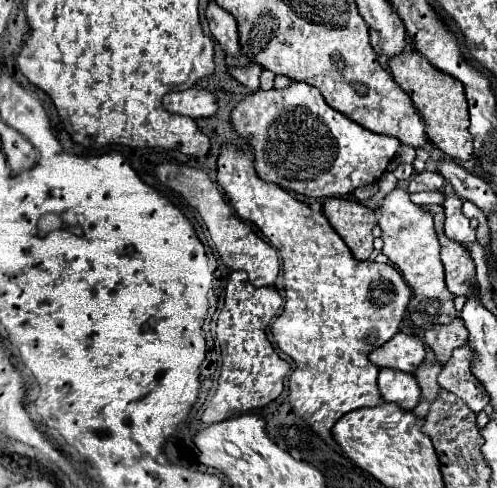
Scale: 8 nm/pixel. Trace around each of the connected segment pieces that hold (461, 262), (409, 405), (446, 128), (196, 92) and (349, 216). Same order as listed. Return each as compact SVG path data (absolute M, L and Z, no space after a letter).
M428 204L422 208L432 214L434 224L436 224L436 234L438 234L438 240L442 246L440 260L444 264L448 290L454 296L470 296L472 286L476 286L476 284L472 284L472 282L476 282L476 268L474 268L474 262L472 262L468 250L460 242L452 242L444 234L444 212L442 212L440 204Z
M384 368L378 374L378 388L384 402L394 402L402 410L412 412L420 402L420 386L412 374Z
M404 52L392 58L390 72L392 72L392 78L398 82L398 86L410 96L418 114L422 116L430 142L434 142L444 154L452 158L470 160L472 136L468 132L468 102L464 96L464 86L456 78L430 66L426 58L420 58L420 54L414 54L414 52Z
M188 88L182 92L168 92L164 96L164 108L172 114L182 114L188 118L208 118L218 110L216 96L202 88Z
M328 198L324 202L324 216L340 238L350 248L356 260L368 260L372 254L372 228L376 214L364 204L346 198Z

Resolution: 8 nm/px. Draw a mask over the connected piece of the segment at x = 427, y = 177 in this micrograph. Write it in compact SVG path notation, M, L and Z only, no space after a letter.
M420 172L414 174L410 184L408 184L408 192L422 192L422 190L442 190L444 186L444 176L438 172Z

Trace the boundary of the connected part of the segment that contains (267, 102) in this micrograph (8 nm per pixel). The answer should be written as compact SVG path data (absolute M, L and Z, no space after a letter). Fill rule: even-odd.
M304 82L246 96L232 110L230 124L252 146L256 174L262 180L308 198L346 196L360 186L380 180L400 146L400 140L374 134L328 108L322 94Z

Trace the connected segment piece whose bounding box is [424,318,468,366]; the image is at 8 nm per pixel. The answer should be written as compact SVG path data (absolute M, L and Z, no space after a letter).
M456 318L456 322L448 326L434 326L432 330L428 330L424 336L424 342L434 350L436 362L444 366L450 360L452 350L466 344L466 338L468 338L468 332L464 330L464 322Z

